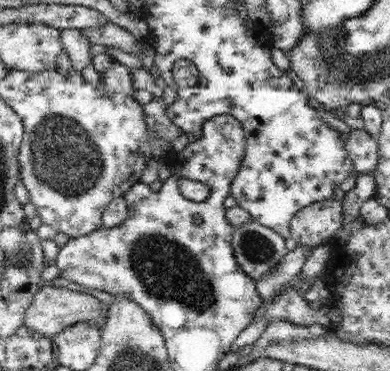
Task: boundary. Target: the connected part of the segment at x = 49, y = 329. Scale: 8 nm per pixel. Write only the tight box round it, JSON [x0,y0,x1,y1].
[24,285,111,338]

